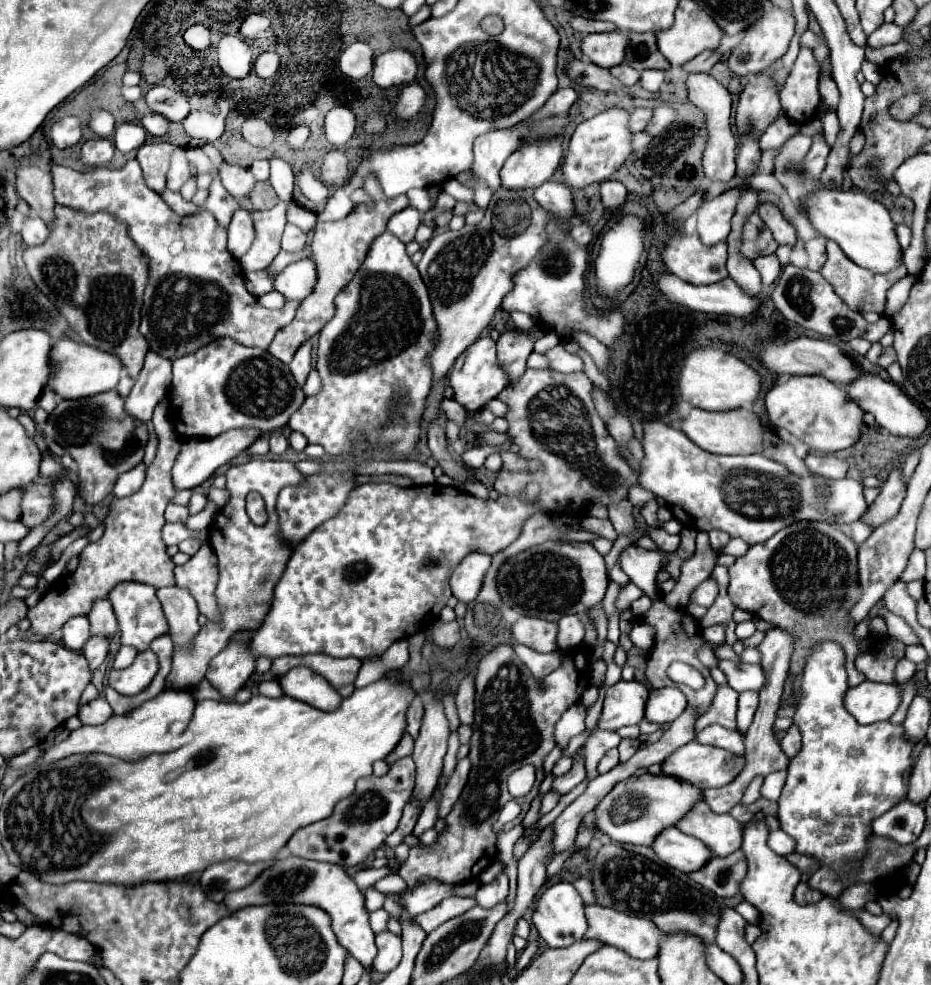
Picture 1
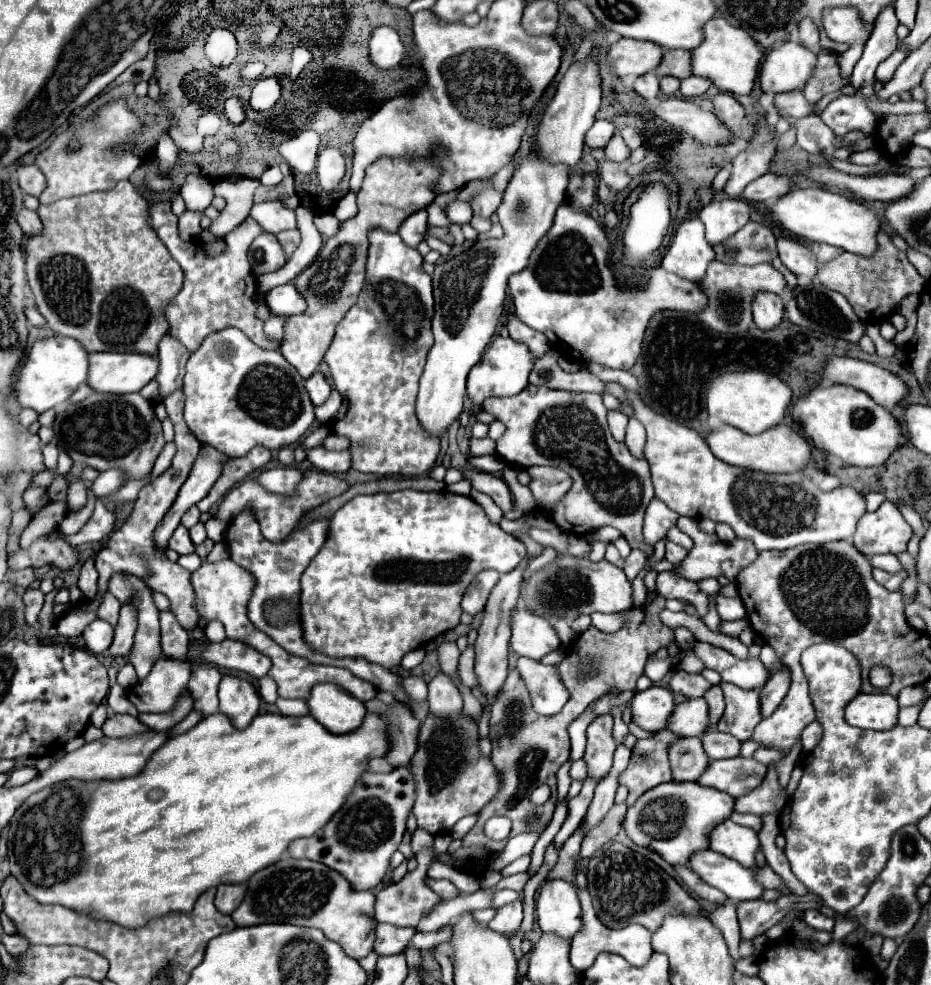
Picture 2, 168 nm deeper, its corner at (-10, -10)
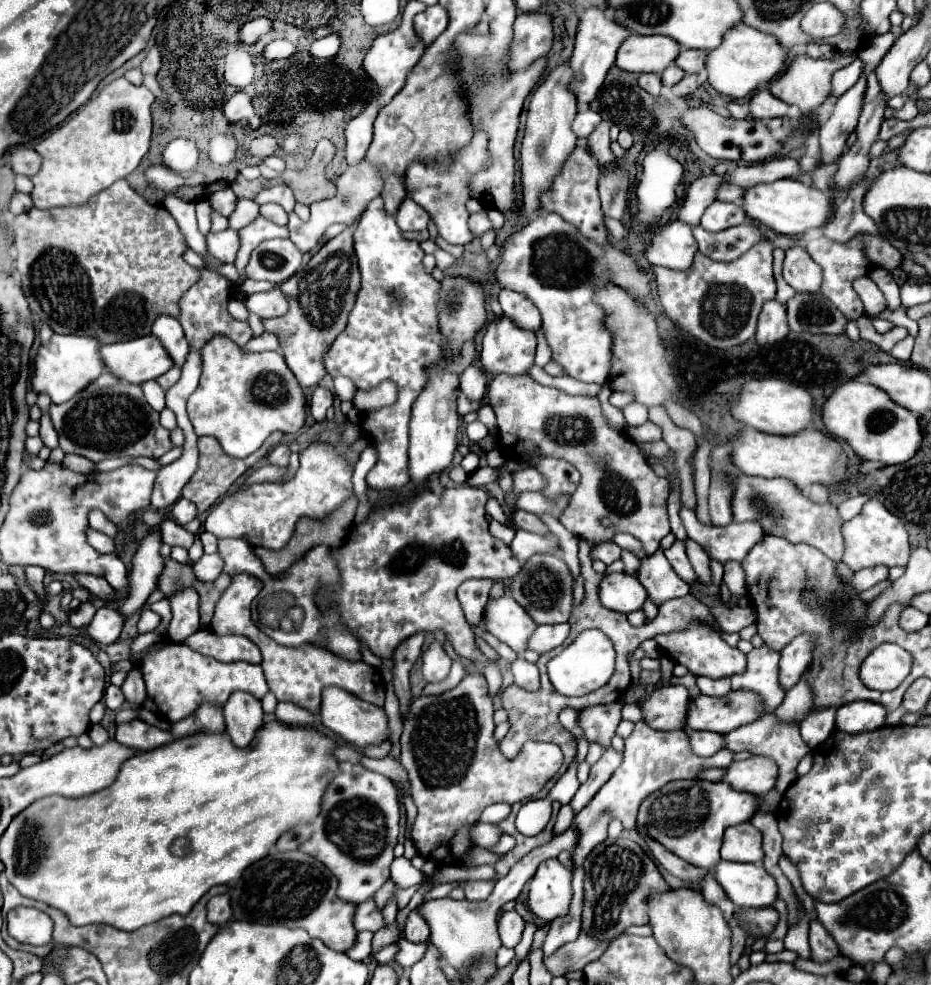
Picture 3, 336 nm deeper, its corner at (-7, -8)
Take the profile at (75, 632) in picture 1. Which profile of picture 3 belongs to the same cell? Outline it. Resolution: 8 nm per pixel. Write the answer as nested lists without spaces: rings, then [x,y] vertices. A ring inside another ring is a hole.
[[[103,606],[97,610],[97,614],[93,616],[91,624],[85,628],[87,636],[99,644],[111,644],[119,638],[123,628],[123,618],[121,614],[117,614],[117,610],[113,606]]]

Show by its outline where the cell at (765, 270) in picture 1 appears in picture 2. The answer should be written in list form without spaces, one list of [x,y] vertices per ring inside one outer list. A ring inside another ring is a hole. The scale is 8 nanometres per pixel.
[[[712,260],[712,264],[708,264],[704,280],[698,280],[696,284],[708,298],[708,304],[698,312],[700,322],[718,334],[730,334],[730,336],[744,334],[754,326],[752,298],[758,292],[782,294],[782,290],[786,288],[786,280],[778,270],[774,270],[772,264],[740,266],[740,264],[722,264],[718,260]]]

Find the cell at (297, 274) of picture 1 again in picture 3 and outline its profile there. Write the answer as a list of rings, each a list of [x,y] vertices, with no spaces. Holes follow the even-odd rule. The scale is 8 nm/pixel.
[[[275,286],[269,292],[259,292],[259,294],[251,294],[245,298],[245,306],[247,310],[255,312],[261,318],[273,318],[273,316],[283,316],[289,310],[289,300],[285,298],[285,294]]]

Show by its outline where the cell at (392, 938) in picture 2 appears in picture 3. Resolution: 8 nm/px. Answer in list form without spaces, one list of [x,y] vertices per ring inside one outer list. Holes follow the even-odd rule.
[[[359,932],[355,946],[347,952],[347,956],[353,960],[365,960],[371,954],[371,940],[373,940],[373,932]]]

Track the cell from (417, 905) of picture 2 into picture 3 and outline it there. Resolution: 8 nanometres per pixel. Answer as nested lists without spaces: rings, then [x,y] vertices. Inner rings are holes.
[[[369,898],[369,902],[363,902],[357,906],[357,914],[355,914],[355,928],[361,930],[371,930],[377,932],[385,926],[383,914],[375,904],[375,898]]]

